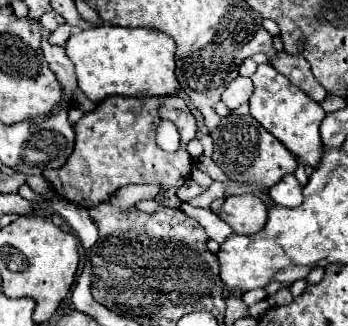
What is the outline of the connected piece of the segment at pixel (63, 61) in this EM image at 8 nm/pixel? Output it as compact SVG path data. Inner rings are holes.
M42 30L42 50L44 50L44 58L46 62L50 64L50 70L56 74L56 78L60 80L60 84L64 86L64 92L66 94L74 94L78 84L76 84L76 74L74 74L74 68L72 68L72 62L68 60L64 48L60 46L52 46L48 42L48 30Z

